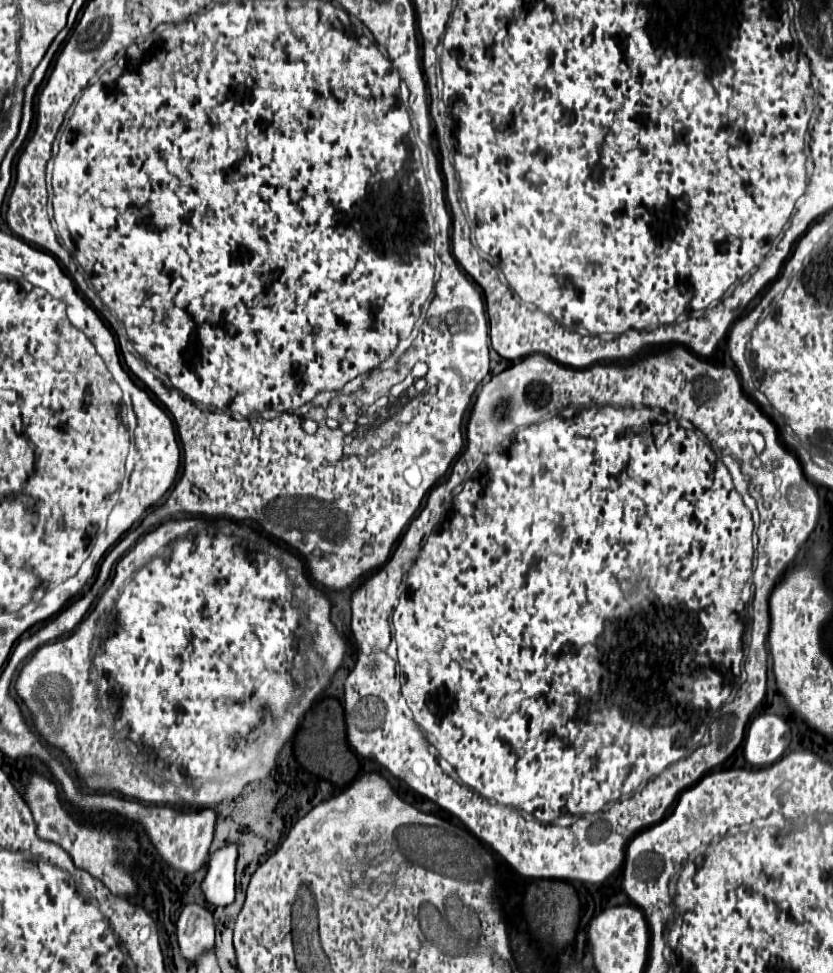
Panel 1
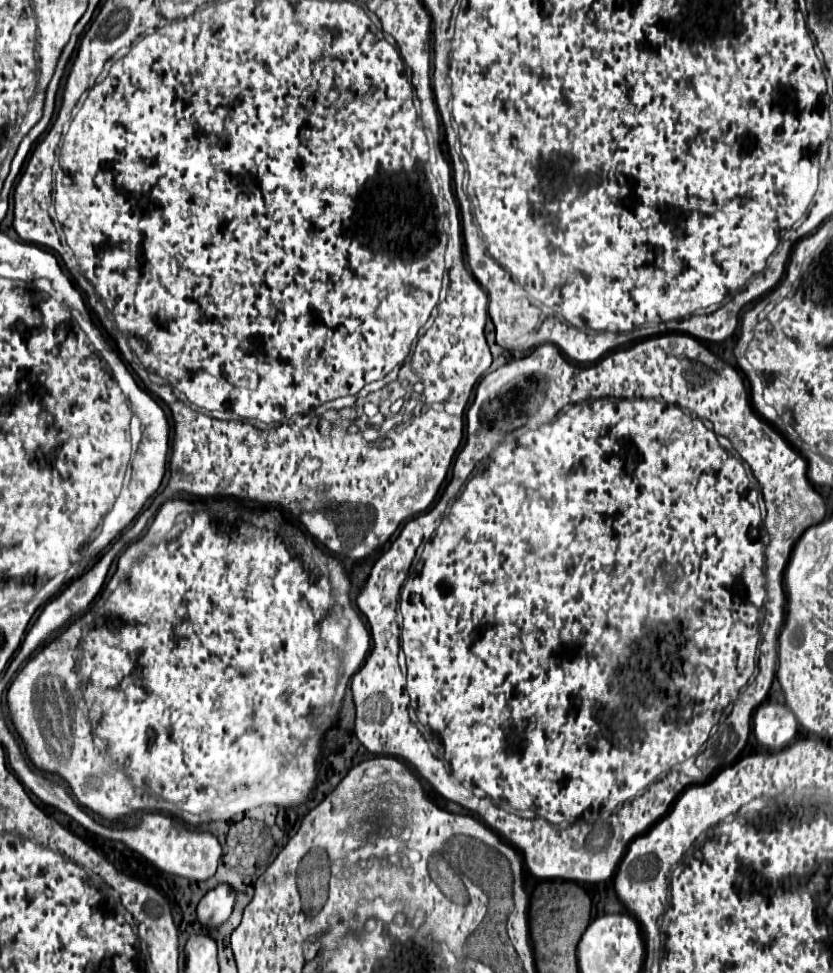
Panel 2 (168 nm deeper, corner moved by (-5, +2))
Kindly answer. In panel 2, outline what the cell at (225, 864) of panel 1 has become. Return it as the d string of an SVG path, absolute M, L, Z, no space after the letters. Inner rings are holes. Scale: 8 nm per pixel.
M218 883L212 891L208 891L198 903L198 919L206 929L212 929L226 921L232 913L236 895L228 883Z

